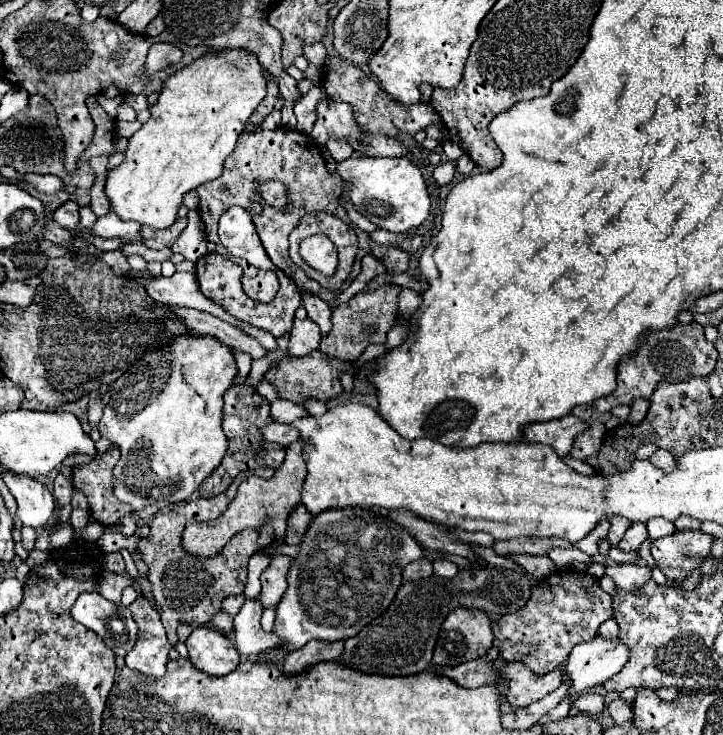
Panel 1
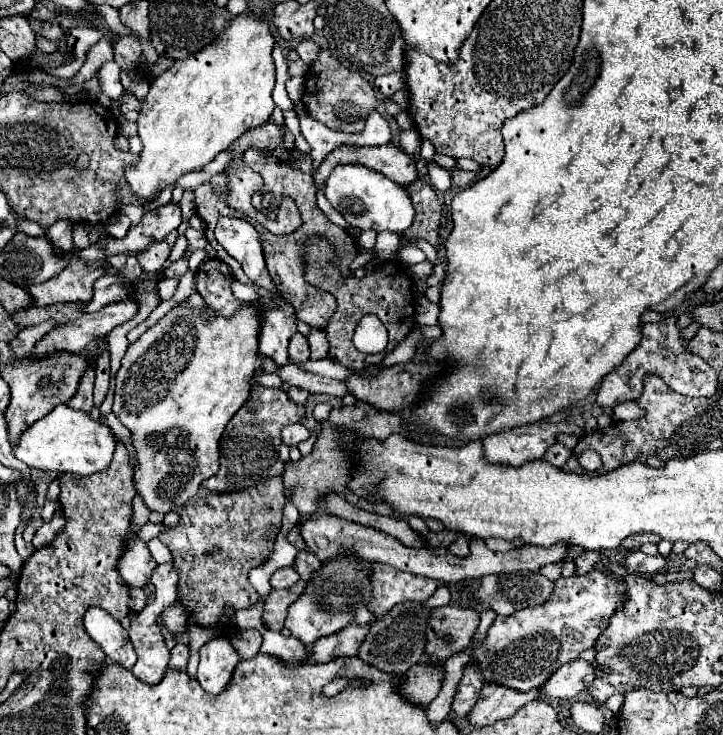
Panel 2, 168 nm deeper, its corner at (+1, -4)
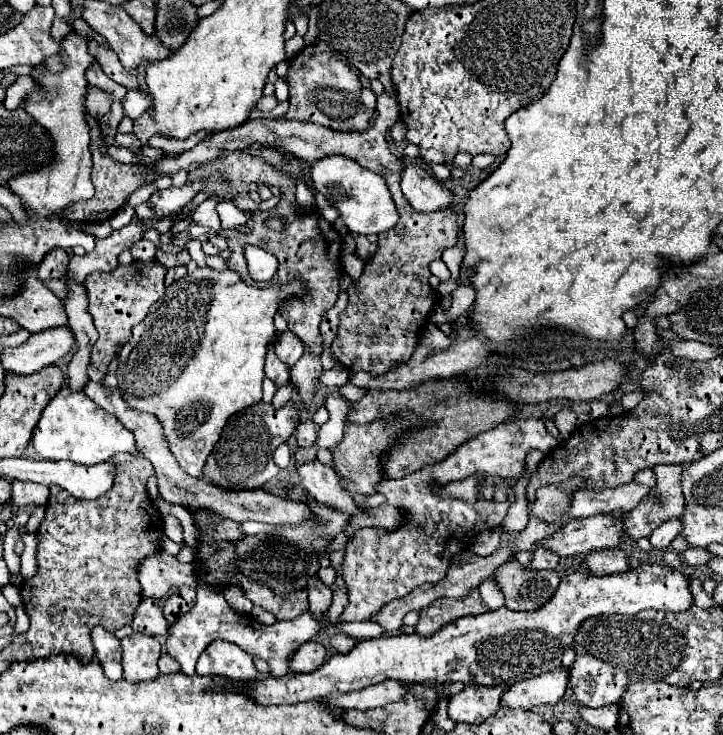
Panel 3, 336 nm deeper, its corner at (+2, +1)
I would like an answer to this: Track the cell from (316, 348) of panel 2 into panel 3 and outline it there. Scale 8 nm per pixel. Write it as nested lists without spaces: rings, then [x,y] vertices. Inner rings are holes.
[[[304,353],[300,361],[290,369],[290,381],[296,387],[302,405],[308,407],[312,403],[320,375],[322,375],[320,357],[312,353]]]

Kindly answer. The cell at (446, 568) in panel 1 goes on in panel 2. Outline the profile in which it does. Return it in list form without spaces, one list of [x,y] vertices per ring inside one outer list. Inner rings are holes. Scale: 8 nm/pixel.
[[[448,585],[439,587],[433,596],[431,596],[426,602],[425,606],[432,610],[433,608],[437,608],[439,606],[446,605],[451,600],[451,592]]]

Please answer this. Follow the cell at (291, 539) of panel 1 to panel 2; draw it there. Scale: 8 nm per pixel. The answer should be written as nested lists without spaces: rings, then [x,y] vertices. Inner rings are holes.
[[[299,548],[293,568],[301,574],[301,580],[307,580],[307,578],[311,576],[311,572],[317,570],[319,566],[321,566],[321,562],[319,562],[319,558],[317,558],[311,550],[303,550],[303,548]]]

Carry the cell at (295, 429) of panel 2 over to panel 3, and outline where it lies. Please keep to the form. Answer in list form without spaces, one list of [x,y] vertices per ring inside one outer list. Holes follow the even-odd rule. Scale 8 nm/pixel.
[[[302,421],[296,429],[296,441],[298,441],[298,447],[312,447],[314,441],[318,437],[318,425],[314,421]]]

